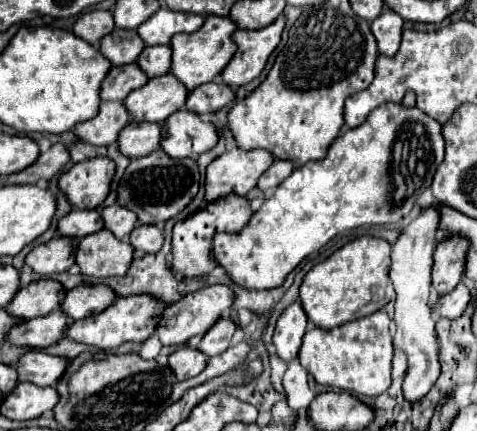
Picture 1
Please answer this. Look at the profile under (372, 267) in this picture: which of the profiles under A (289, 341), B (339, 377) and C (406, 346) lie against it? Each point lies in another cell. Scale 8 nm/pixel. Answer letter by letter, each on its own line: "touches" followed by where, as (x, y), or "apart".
A: touches (303, 310)
B: touches (347, 321)
C: touches (389, 273)

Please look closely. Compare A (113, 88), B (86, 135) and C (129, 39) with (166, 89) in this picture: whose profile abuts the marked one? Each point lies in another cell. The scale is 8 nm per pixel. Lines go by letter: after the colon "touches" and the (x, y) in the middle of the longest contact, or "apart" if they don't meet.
A: touches (135, 89)
B: touches (126, 110)
C: apart

